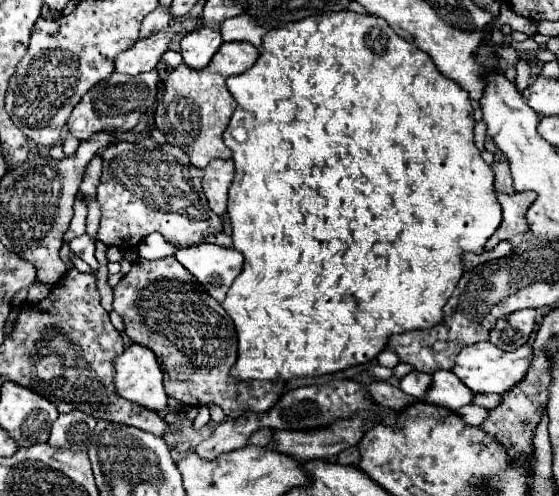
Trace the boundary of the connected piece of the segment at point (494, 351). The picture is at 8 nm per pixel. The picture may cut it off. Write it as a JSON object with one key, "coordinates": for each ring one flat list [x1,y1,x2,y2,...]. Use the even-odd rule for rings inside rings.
{"coordinates":[[479,342,479,344,471,344,465,350,459,352,459,358,453,366,453,373,473,394,503,394,507,390,511,390,527,372,531,364,531,346,525,344,513,352,503,352,499,348,495,348,491,342]]}

